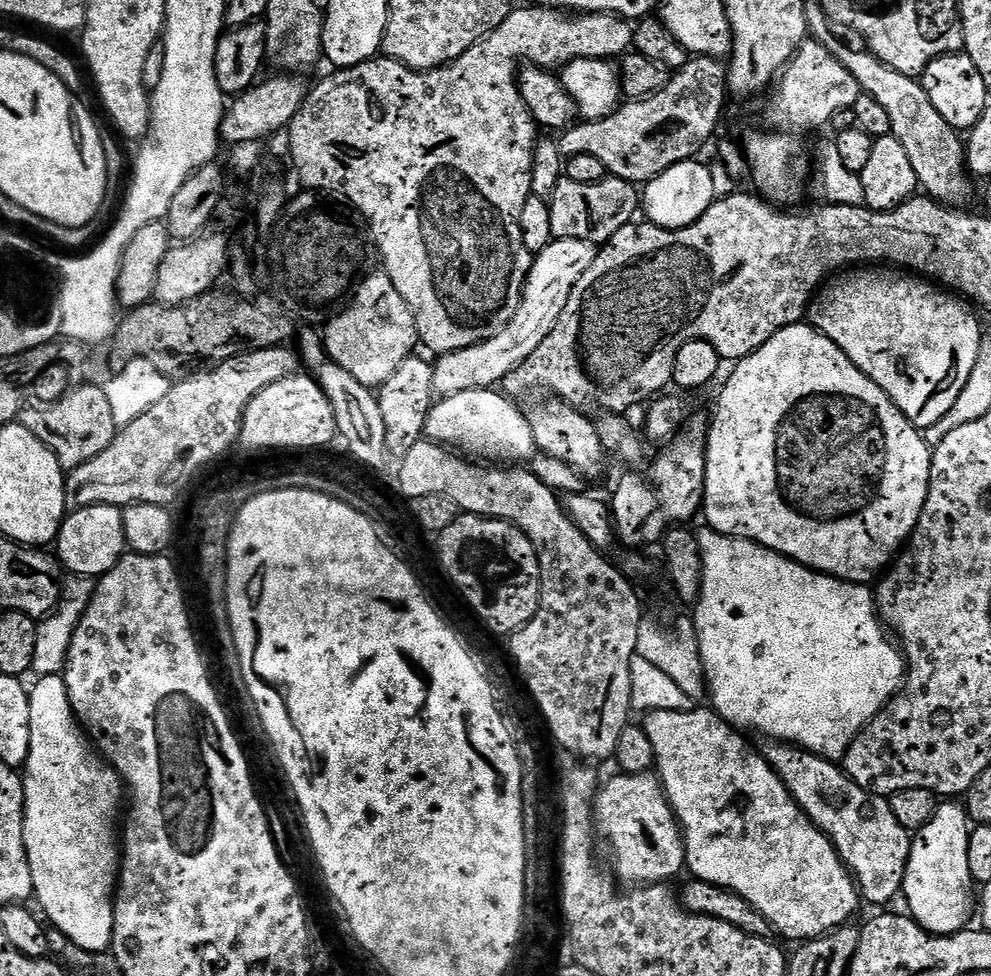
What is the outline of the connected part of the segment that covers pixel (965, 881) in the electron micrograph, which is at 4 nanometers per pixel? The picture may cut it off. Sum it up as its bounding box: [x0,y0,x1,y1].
[902,802,974,936]

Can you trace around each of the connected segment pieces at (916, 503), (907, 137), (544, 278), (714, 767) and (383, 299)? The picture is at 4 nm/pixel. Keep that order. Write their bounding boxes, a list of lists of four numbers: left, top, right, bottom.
[[702,322,932,582],[804,2,973,206],[435,238,597,394],[642,706,862,942],[322,270,418,390]]

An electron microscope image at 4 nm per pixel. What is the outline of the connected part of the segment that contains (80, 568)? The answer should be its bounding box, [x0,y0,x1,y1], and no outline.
[54,504,126,578]

